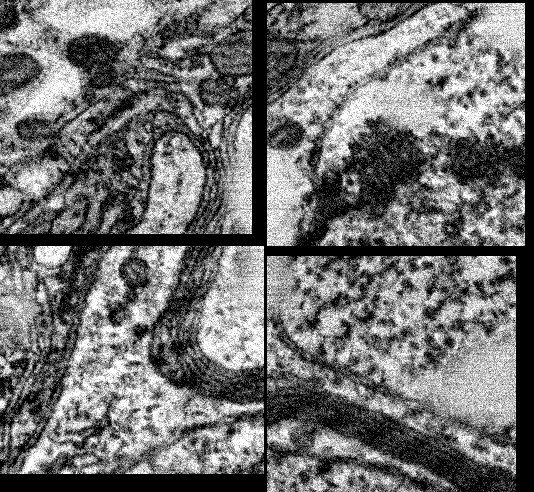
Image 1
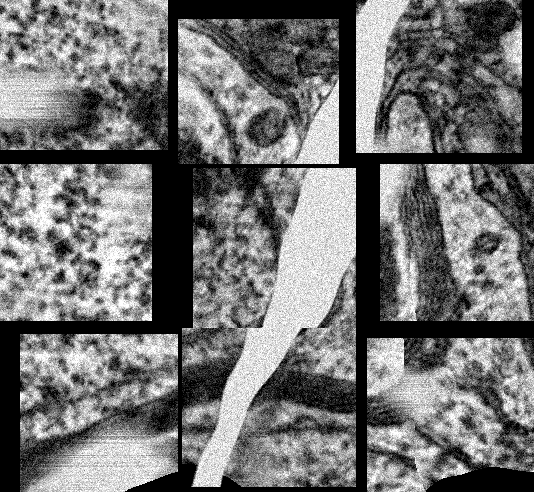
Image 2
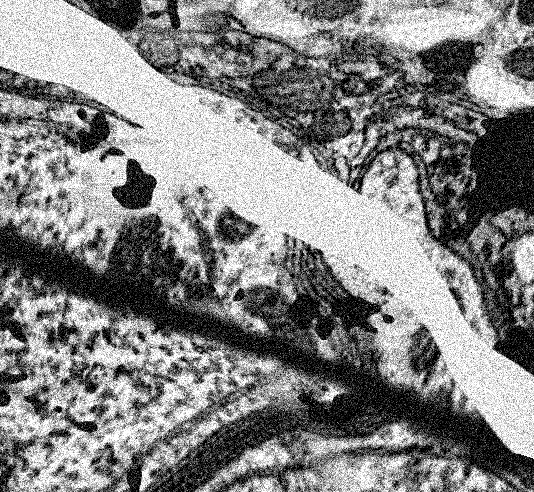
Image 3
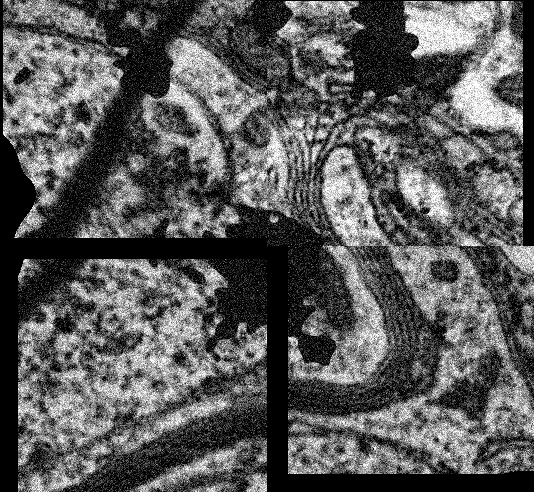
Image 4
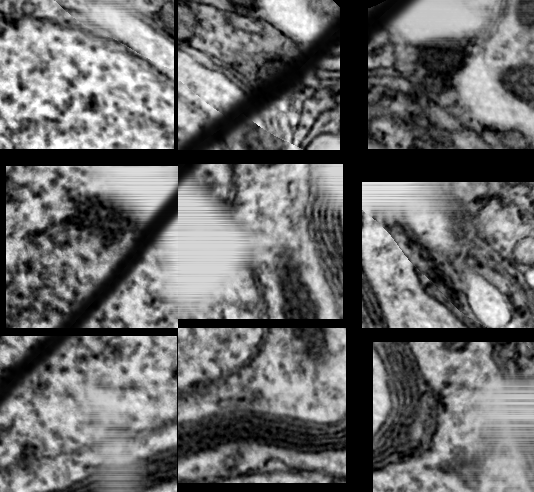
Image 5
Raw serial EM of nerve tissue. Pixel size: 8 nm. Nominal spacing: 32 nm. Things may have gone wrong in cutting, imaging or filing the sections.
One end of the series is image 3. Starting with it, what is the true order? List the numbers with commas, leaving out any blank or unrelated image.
3, 1, 2, 5, 4

